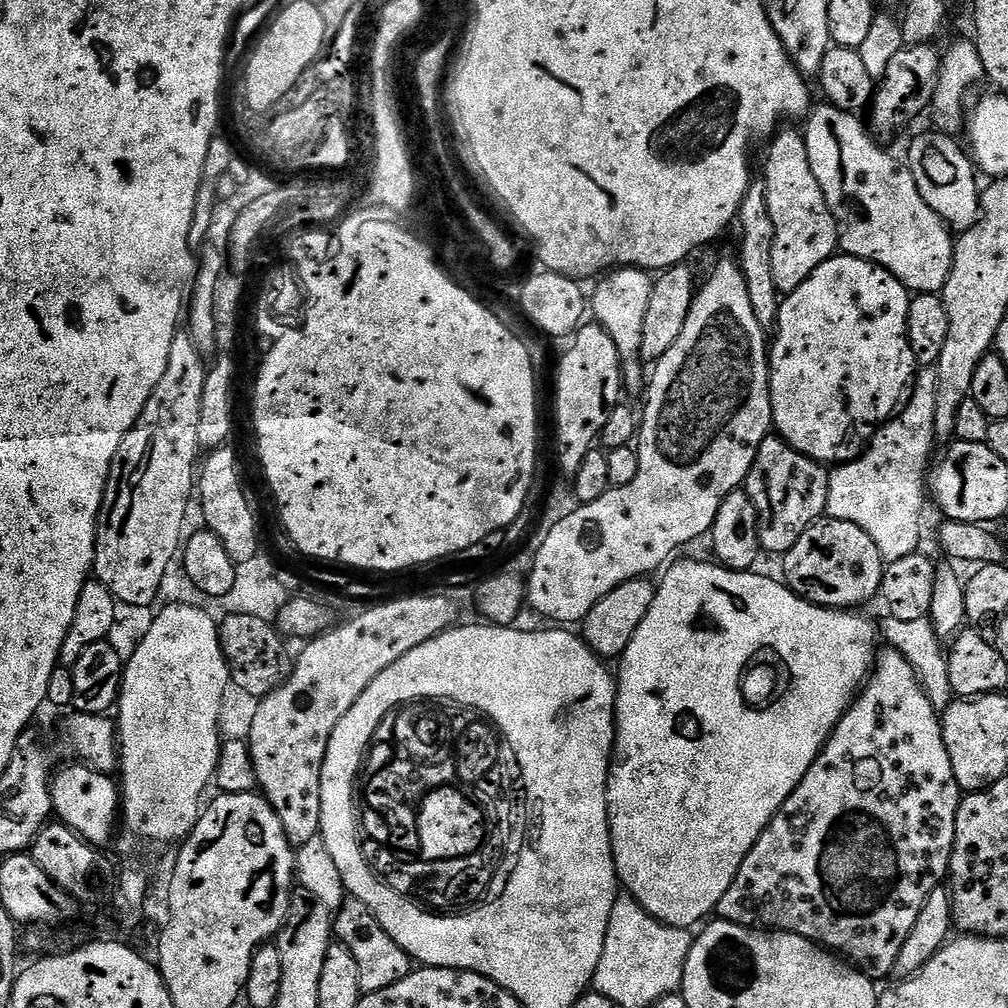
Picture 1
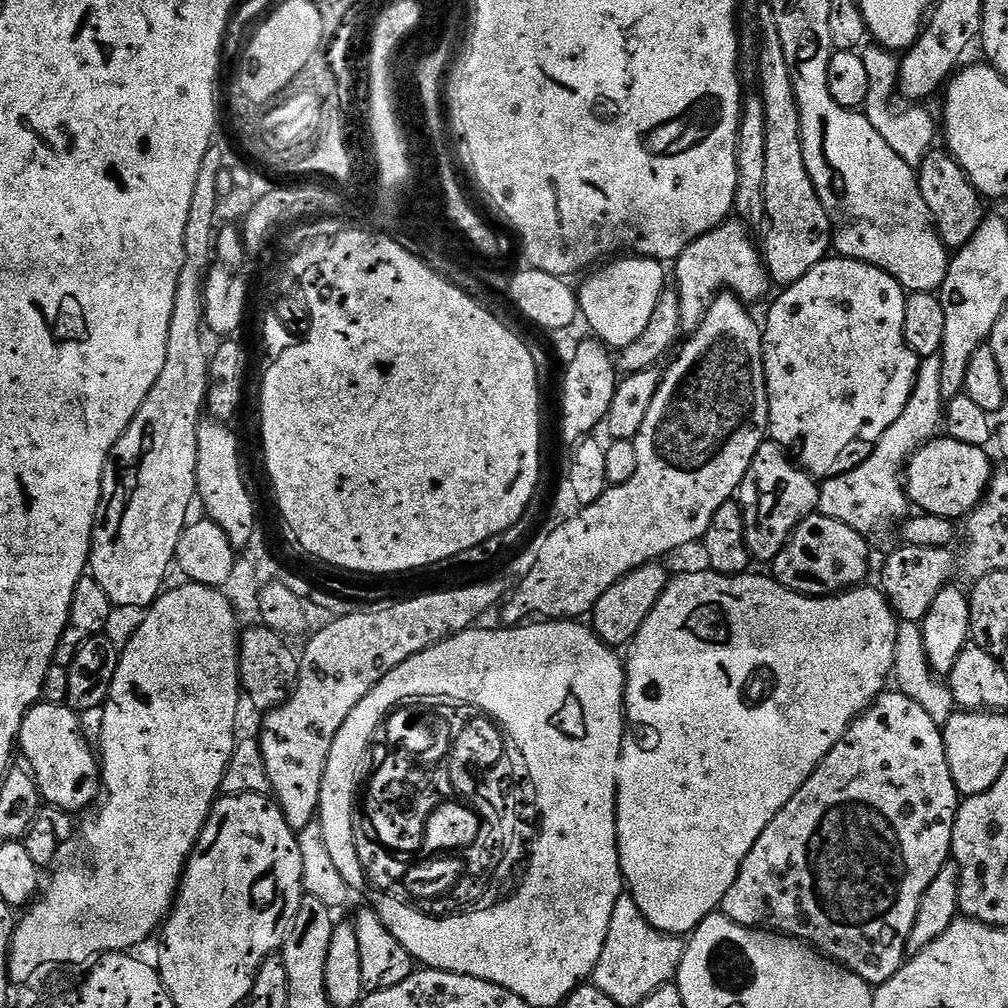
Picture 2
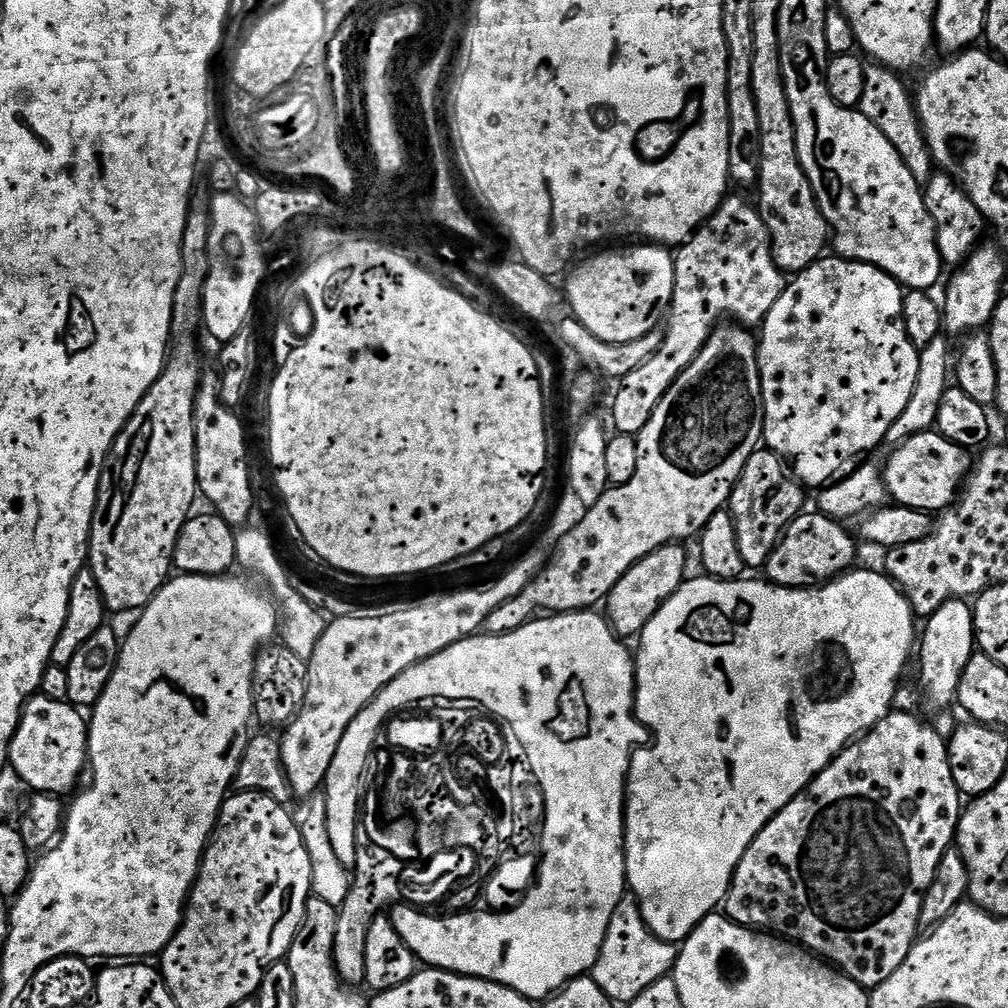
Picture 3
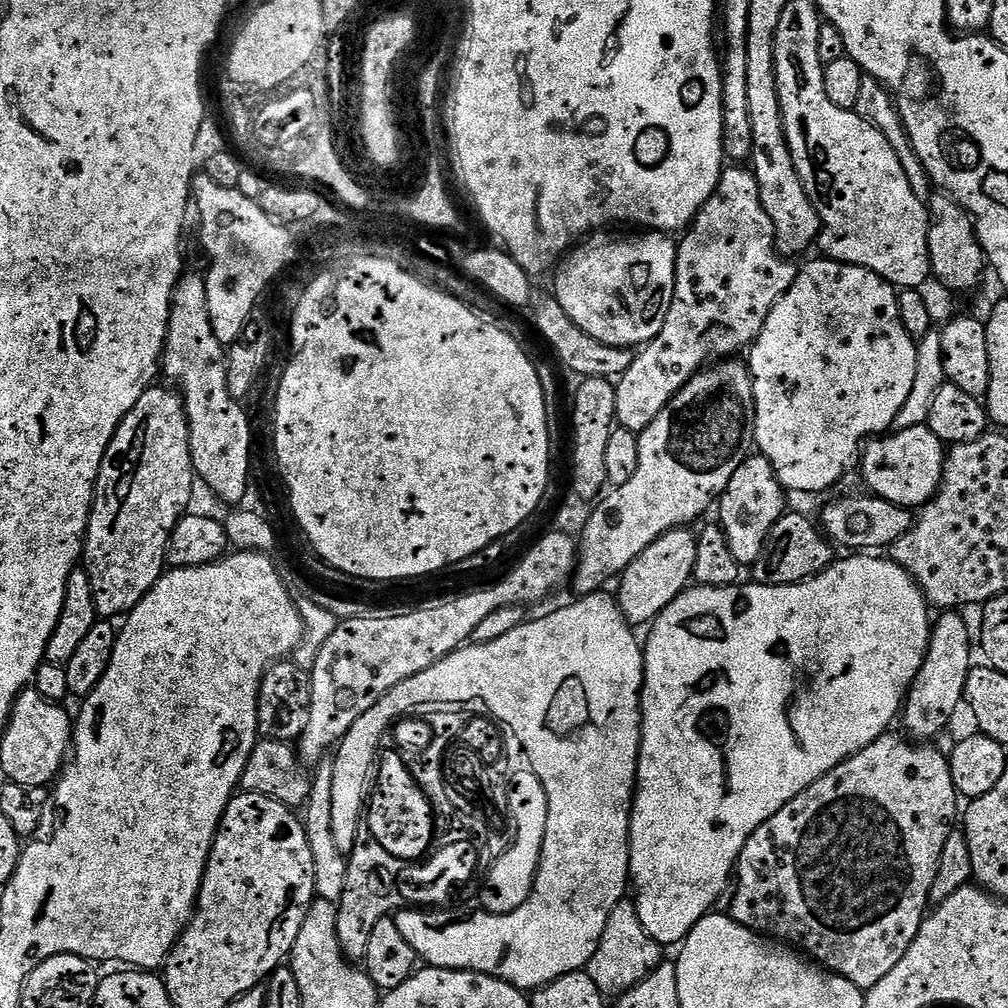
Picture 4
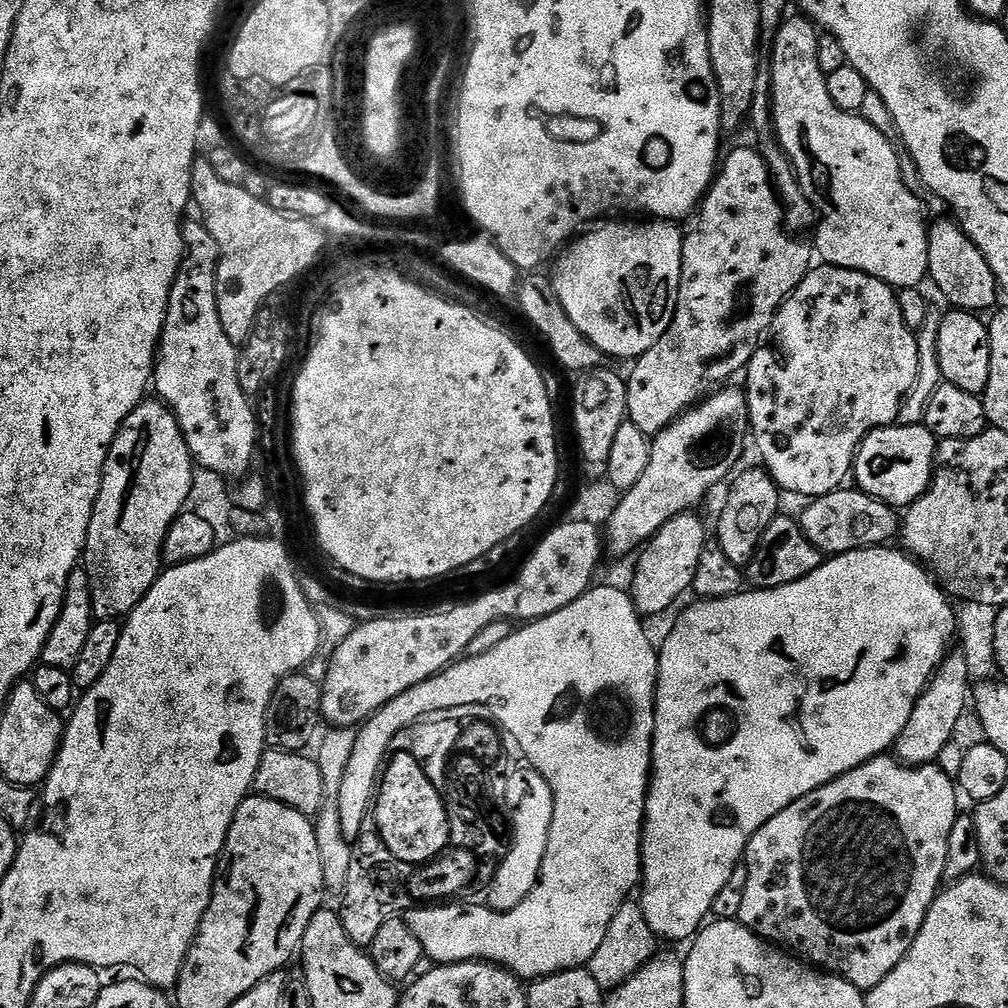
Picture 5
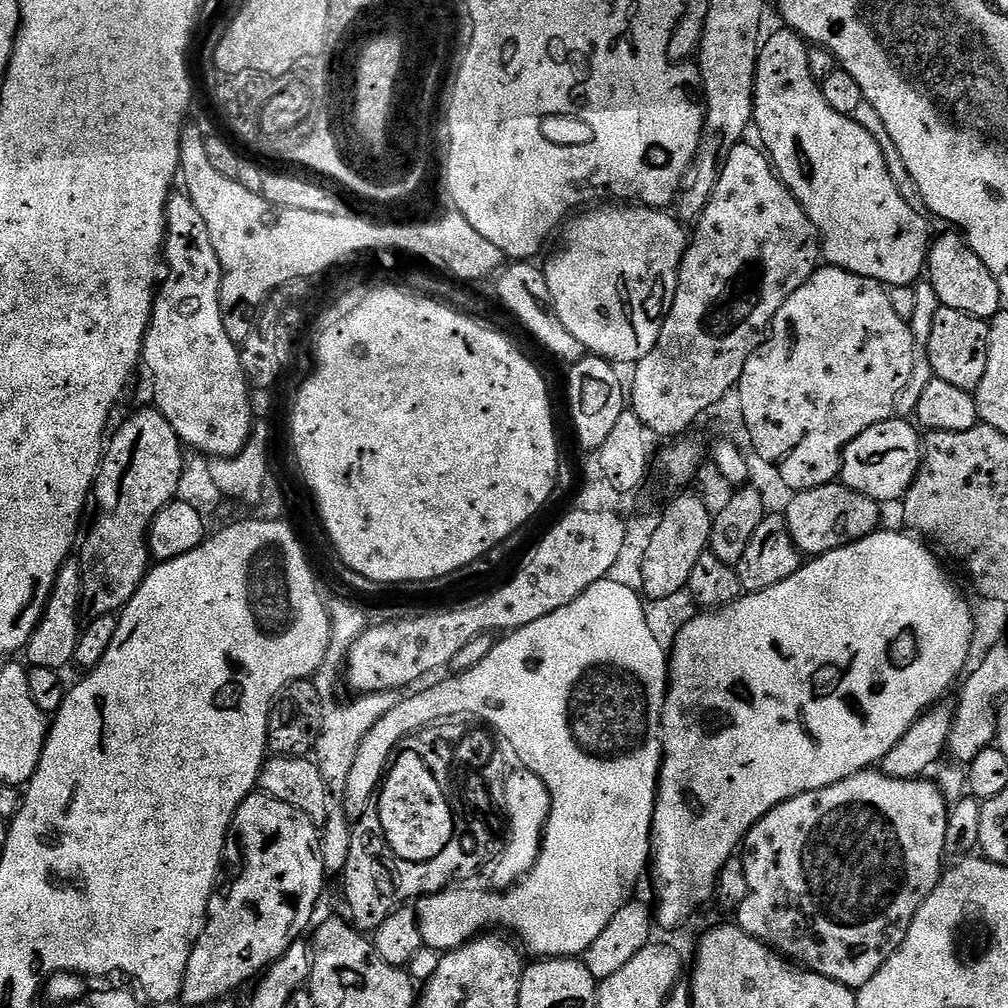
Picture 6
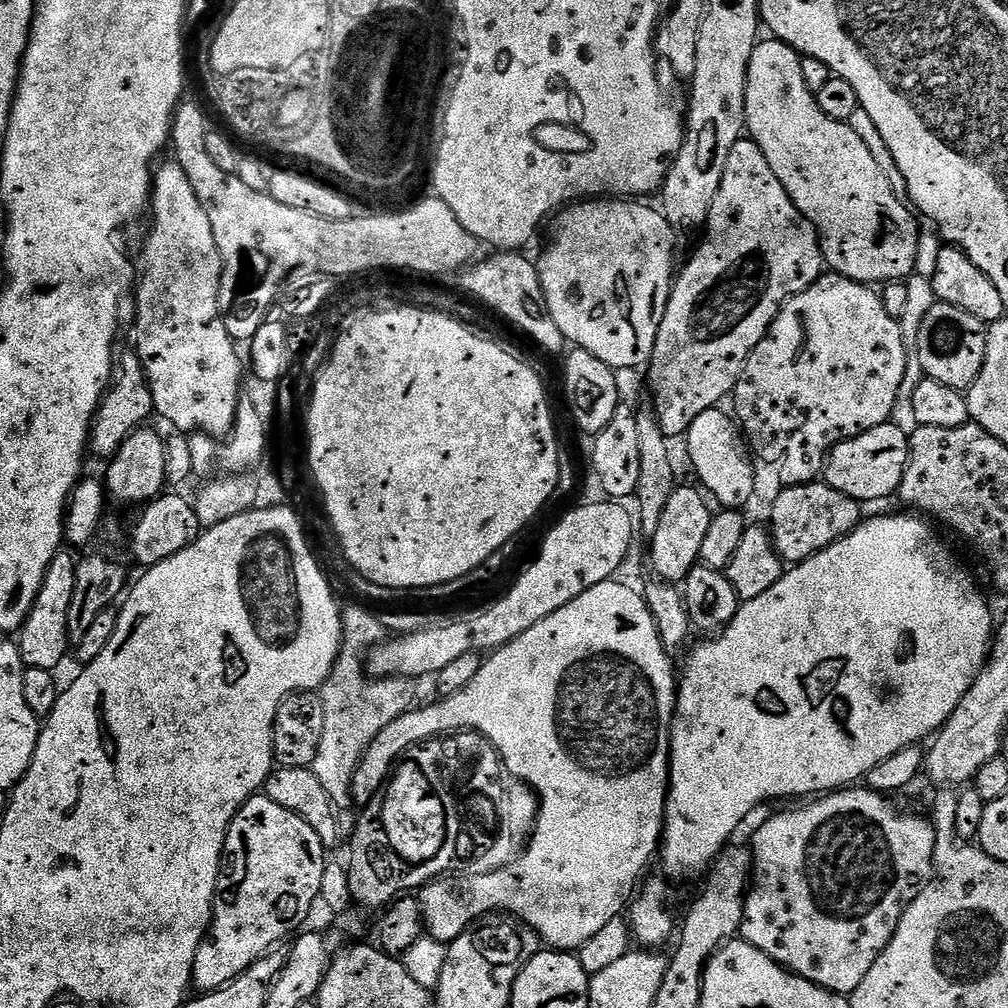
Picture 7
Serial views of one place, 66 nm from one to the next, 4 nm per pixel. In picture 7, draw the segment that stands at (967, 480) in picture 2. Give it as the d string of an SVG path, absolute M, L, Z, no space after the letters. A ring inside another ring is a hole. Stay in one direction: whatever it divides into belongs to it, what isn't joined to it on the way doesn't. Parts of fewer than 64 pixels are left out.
M889 422L874 426L861 436L845 438L829 452L823 479L834 490L859 502L895 497L908 465L908 437L909 433L903 432L896 422Z

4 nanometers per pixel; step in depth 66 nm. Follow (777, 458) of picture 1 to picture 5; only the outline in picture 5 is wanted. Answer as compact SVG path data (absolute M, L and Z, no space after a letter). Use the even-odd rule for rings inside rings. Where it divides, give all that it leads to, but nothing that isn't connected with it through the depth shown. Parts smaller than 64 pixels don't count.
M755 466L749 472L744 472L736 481L733 479L727 485L728 497L724 500L724 509L716 520L715 543L737 566L747 565L756 552L760 535L770 526L770 522L778 515L781 492L763 467Z

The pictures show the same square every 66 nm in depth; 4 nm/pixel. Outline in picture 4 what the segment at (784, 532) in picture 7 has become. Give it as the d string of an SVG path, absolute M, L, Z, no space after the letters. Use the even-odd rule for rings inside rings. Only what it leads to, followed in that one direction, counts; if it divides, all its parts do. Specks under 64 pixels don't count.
M865 497L866 498L844 498L836 501L833 499L822 509L820 513L820 519L822 519L820 526L826 537L832 541L833 545L848 548L844 550L852 552L874 552L877 551L876 548L884 550L891 547L898 538L908 533L912 528L914 516L909 509L898 507L897 504L886 502L880 497Z

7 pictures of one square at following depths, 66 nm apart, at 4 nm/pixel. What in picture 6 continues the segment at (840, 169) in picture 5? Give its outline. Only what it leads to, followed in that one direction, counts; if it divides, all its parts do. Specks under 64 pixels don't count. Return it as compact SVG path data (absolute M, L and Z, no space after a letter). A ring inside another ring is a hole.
M791 30L776 32L772 37L763 41L762 47L756 58L756 102L754 105L754 128L760 131L759 143L763 151L772 162L772 167L776 169L777 176L783 182L785 188L789 188L793 198L802 206L802 210L814 222L814 226L820 232L822 241L822 256L831 267L841 268L847 272L858 274L862 278L876 280L880 284L893 288L907 288L915 285L917 281L925 275L928 263L928 250L930 247L930 235L928 236L928 220L919 216L910 208L910 205L898 192L891 177L890 170L887 169L886 158L878 142L858 124L853 117L838 114L838 110L830 110L830 102L826 102L823 87L810 74L810 58L808 57L809 45L803 36Z

